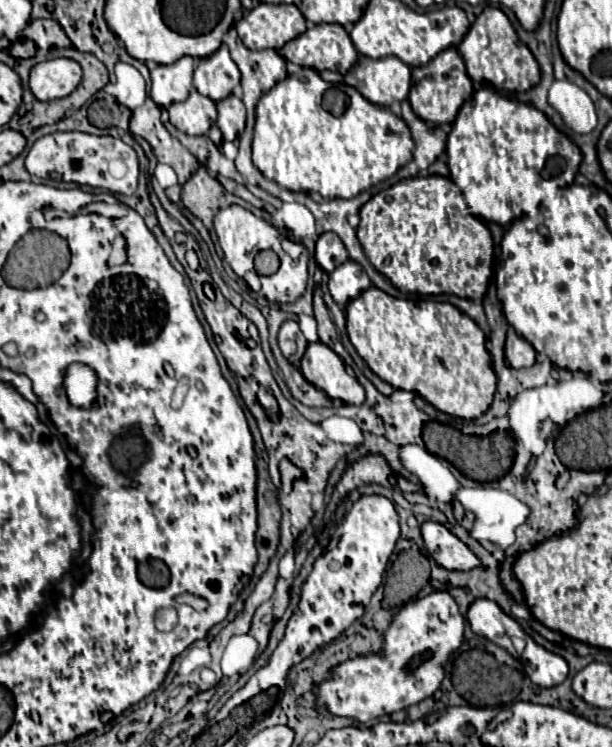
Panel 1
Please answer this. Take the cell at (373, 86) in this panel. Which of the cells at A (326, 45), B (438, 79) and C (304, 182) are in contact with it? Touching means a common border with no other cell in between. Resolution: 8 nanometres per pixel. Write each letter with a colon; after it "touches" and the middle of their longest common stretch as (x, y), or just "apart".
A: touches (353, 65)
B: touches (410, 82)
C: touches (366, 97)

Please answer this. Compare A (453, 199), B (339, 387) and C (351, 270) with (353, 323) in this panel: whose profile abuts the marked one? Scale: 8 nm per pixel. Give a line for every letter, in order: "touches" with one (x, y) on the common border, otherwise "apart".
A: touches (425, 296)
B: apart
C: touches (358, 294)

